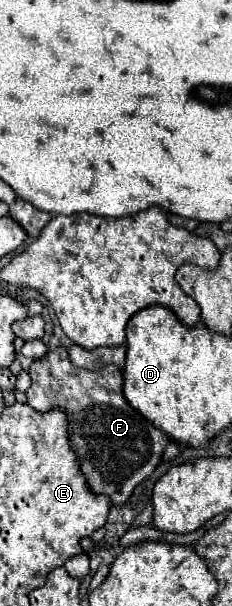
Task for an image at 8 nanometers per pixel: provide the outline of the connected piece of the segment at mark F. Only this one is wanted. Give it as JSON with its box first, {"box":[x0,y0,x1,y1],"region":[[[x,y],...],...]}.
{"box":[26,346,170,504],"region":[[[60,346],[52,352],[48,352],[44,358],[36,360],[30,366],[30,376],[32,376],[32,386],[28,388],[26,396],[28,396],[28,404],[32,408],[36,408],[38,412],[46,412],[52,406],[60,406],[66,410],[70,426],[68,426],[68,436],[70,436],[70,446],[76,452],[80,466],[86,474],[86,480],[90,484],[90,488],[96,494],[108,494],[112,504],[124,504],[130,494],[134,492],[134,488],[148,478],[154,468],[160,464],[164,448],[170,444],[170,438],[154,428],[152,422],[148,422],[140,412],[136,412],[128,400],[124,398],[124,378],[122,378],[122,370],[116,368],[114,364],[106,364],[100,370],[86,370],[86,368],[78,368],[70,356],[68,356],[68,348]]]}

